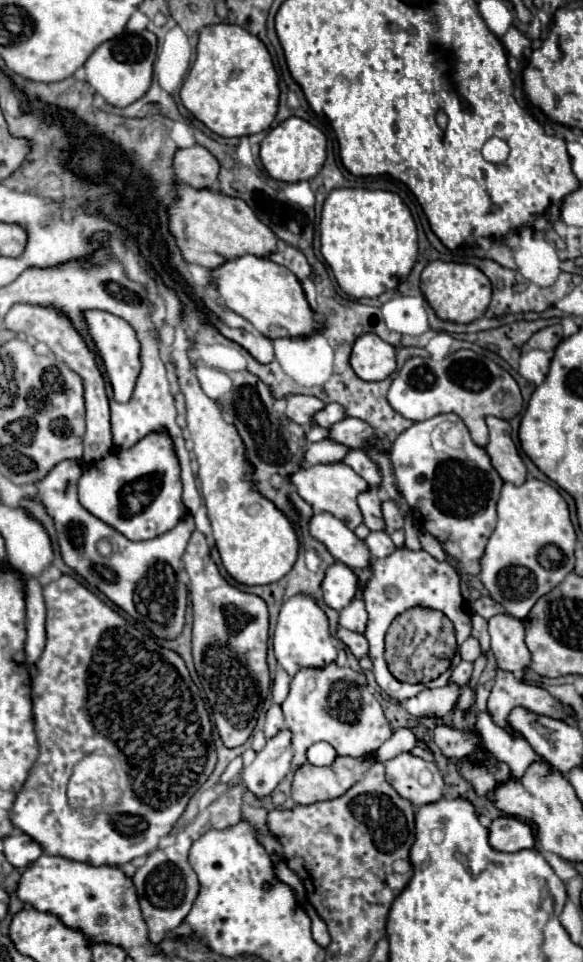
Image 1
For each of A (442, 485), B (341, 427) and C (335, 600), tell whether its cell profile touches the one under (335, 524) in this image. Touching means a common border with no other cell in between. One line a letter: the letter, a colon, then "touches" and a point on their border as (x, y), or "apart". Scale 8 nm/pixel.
A: apart
B: apart
C: touches (346, 565)

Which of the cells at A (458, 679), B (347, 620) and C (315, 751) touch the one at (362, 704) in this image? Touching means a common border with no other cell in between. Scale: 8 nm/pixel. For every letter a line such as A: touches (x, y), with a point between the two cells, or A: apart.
A: apart
B: apart
C: touches (318, 742)

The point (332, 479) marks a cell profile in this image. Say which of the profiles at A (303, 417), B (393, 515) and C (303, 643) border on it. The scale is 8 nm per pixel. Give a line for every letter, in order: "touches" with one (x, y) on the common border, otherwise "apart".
A: apart
B: apart
C: apart

